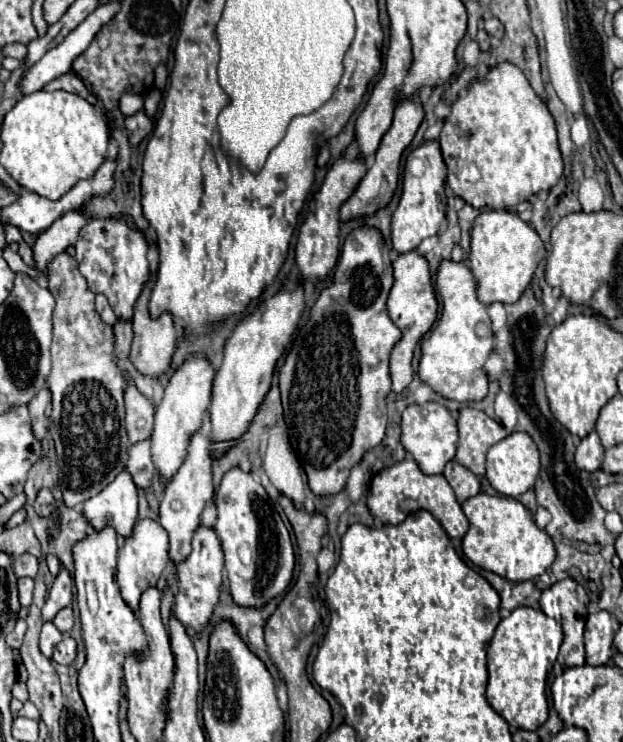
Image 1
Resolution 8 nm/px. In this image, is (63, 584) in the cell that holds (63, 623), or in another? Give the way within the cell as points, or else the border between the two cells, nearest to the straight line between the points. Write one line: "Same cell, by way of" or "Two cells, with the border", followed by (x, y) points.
Two cells, with the border (52, 622), (54, 620), (54, 617), (56, 617), (56, 615), (62, 609), (64, 609), (64, 607), (68, 607), (68, 605), (71, 605)

